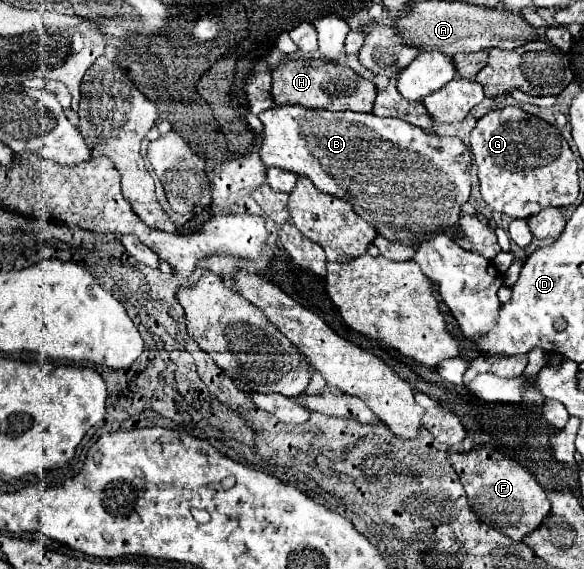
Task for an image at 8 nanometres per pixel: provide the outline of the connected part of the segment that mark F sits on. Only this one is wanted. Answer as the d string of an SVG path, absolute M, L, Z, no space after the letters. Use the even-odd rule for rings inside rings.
M481 445L467 453L451 453L447 459L465 487L473 513L485 523L497 523L499 531L509 535L513 541L521 541L523 535L531 533L545 519L549 499L543 487L533 479L531 473L527 473L527 469L523 469L523 465L505 457L501 451Z

